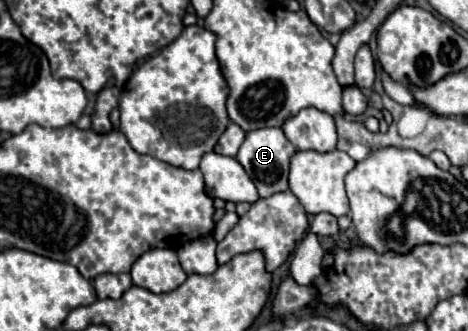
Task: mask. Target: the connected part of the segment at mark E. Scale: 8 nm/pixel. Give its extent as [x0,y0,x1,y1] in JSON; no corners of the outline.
[236,127,296,197]

